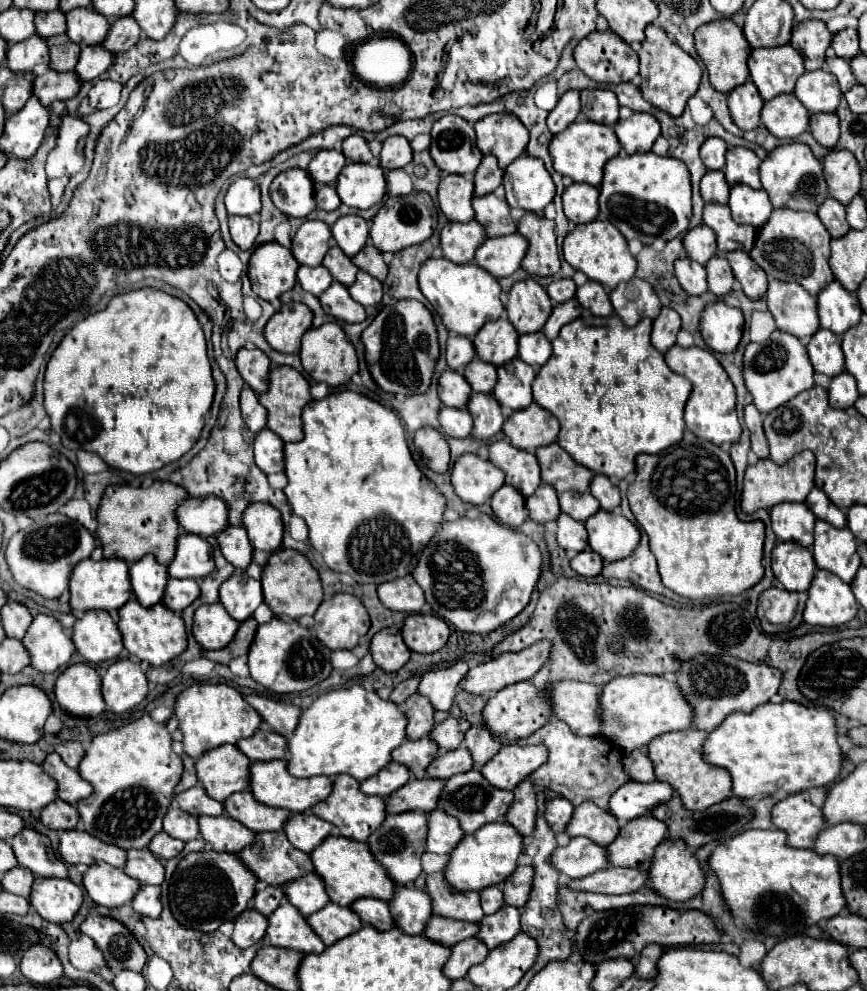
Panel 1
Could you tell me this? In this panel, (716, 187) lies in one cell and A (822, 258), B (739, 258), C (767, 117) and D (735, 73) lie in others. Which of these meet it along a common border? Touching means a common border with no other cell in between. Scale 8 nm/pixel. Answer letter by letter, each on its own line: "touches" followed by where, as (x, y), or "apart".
A: apart
B: apart
C: apart
D: apart

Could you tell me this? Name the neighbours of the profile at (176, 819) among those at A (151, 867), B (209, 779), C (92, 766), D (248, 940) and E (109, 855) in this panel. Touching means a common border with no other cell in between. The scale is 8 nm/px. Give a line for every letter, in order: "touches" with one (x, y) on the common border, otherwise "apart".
A: apart
B: apart
C: touches (164, 815)
D: apart
E: apart

